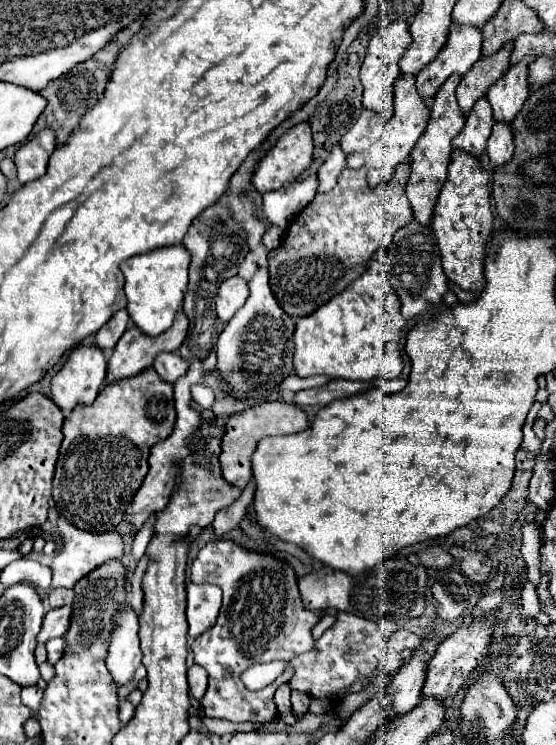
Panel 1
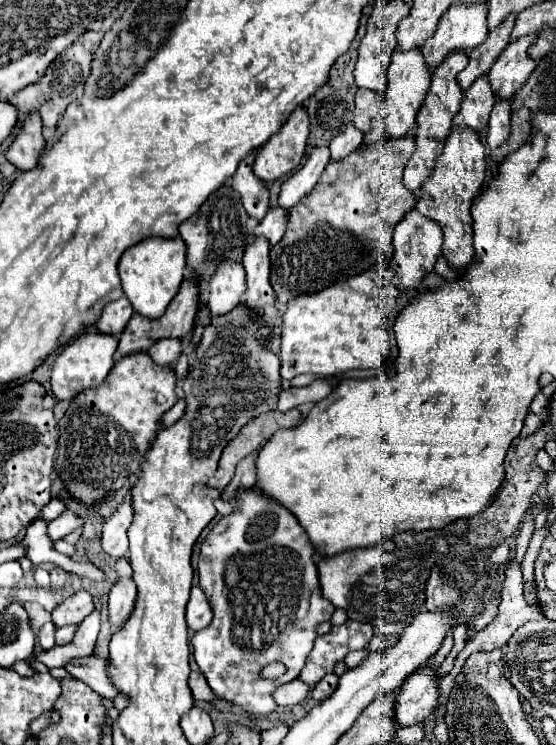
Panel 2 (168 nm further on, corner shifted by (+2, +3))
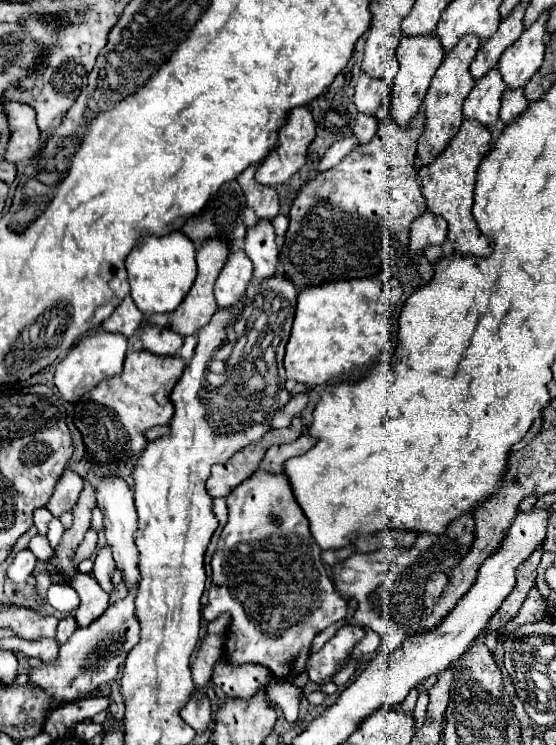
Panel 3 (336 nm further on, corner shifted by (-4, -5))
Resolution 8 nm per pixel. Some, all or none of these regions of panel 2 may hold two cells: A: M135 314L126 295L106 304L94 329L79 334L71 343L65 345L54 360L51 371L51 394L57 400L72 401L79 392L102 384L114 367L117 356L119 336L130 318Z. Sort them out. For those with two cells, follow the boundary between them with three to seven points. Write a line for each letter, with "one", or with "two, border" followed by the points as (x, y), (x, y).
A: two, border (93, 329), (111, 334), (118, 339)

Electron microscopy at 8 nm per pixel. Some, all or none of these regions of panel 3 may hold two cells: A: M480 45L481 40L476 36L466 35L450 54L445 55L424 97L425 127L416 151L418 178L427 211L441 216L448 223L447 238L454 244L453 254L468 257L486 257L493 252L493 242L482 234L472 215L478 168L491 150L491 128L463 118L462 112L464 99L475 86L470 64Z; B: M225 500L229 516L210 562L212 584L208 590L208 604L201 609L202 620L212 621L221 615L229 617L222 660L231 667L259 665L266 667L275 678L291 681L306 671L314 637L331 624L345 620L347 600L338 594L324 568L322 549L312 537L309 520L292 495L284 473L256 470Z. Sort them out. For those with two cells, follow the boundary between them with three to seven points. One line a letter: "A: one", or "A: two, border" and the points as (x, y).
A: two, border (464, 118), (458, 131), (443, 150), (430, 162), (418, 168)
B: one

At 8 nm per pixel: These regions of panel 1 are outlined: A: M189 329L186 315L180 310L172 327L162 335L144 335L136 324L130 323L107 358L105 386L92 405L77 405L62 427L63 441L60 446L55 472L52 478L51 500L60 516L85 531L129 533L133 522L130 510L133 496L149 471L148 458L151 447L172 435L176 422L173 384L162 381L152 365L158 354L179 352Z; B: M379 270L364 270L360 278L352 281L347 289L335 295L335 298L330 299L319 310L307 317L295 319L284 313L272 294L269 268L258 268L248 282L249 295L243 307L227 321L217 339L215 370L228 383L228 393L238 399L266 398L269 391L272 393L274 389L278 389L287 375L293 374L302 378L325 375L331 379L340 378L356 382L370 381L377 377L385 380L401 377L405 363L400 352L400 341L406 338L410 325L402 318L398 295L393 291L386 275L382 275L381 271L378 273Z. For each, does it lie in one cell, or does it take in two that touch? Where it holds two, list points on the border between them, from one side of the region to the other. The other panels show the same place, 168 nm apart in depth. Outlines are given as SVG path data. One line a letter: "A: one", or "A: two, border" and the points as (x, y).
A: two, border (151, 367), (129, 378), (122, 378), (105, 384)
B: two, border (297, 319), (293, 330), (293, 343), (295, 345), (293, 368), (295, 373)

